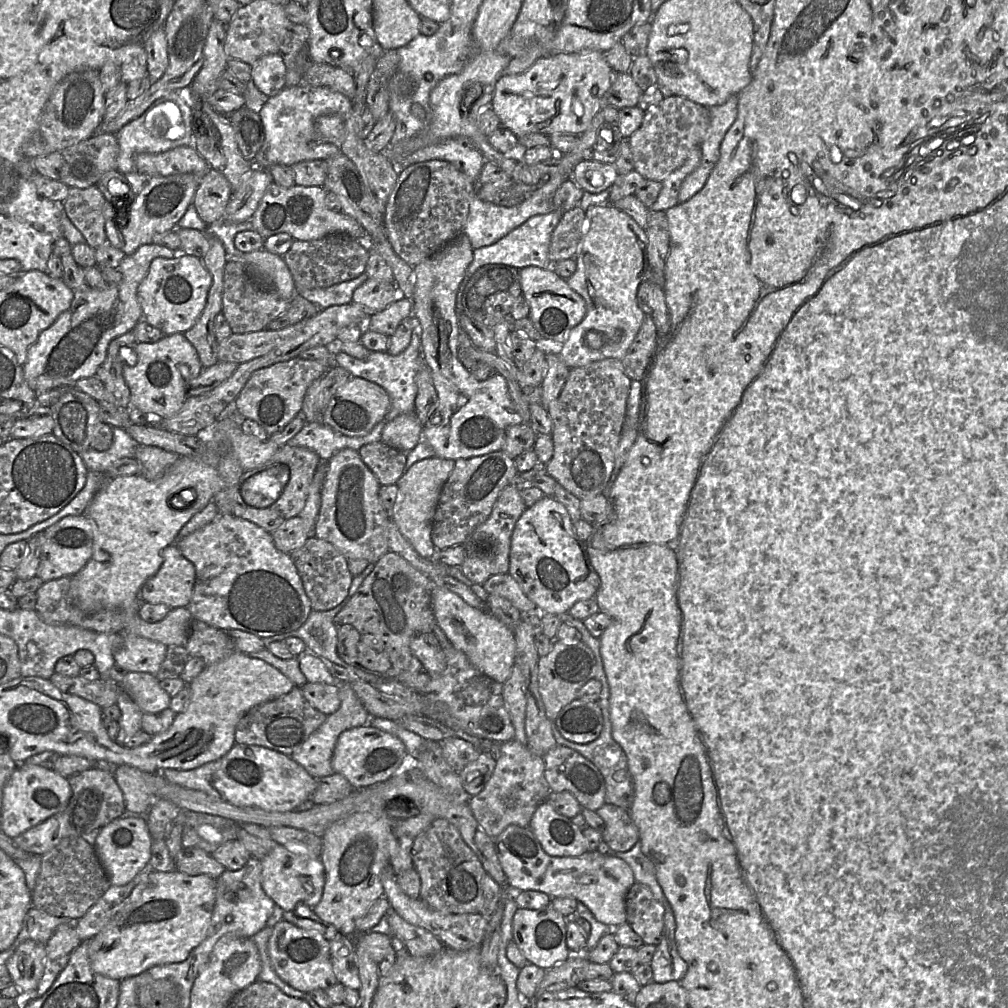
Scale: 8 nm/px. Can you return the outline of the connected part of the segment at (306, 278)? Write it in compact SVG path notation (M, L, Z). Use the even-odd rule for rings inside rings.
M330 234L317 240L294 240L290 249L282 256L286 262L297 290L327 288L352 280L365 272L369 250L358 240L345 234Z

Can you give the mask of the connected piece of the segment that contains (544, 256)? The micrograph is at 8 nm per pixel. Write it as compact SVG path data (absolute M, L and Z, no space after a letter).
M551 211L546 214L532 216L499 241L485 247L474 249L473 259L465 271L464 278L459 285L458 291L464 290L471 275L477 269L488 264L504 264L519 270L528 266L549 269L552 264L548 257L551 236L561 216L561 211Z

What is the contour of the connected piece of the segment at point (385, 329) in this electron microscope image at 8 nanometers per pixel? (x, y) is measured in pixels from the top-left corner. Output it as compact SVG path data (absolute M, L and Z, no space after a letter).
M407 298L397 299L385 309L370 315L370 320L366 323L365 329L391 336L401 321L412 314L412 300Z

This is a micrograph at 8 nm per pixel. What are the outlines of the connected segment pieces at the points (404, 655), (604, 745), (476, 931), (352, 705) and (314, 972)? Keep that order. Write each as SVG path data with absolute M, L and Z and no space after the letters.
M391 551L383 555L374 564L357 592L334 618L339 657L366 673L379 674L382 677L395 677L403 672L413 656L411 640L417 635L433 631L435 617L432 609L432 587L431 579L400 555Z
M568 611L561 614L557 614L557 616L559 616L561 621L566 622L568 625L575 627L581 633L582 641L592 650L595 656L595 678L599 680L602 685L598 703L603 716L603 727L601 729L599 736L594 741L586 744L579 744L564 738L556 728L554 721L551 721L550 725L551 725L551 731L553 737L557 742L557 744L574 749L575 751L583 755L585 758L590 760L598 768L598 770L601 772L605 780L606 803L614 804L618 807L628 810L631 805L632 797L633 797L633 783L632 783L631 775L628 770L627 757L622 747L612 737L612 724L610 719L610 706L609 706L610 689L603 668L602 658L600 654L599 638L593 636L586 628L586 626L583 624L583 622L580 619L577 619L572 615L570 615Z
M391 865L382 873L384 896L399 916L412 925L422 927L438 938L447 948L456 951L466 951L480 948L486 933L488 922L480 913L452 914L436 911L428 907L421 899L414 899L406 895L397 883L397 876Z
M344 681L340 682L343 684L339 687L340 707L338 710L328 715L326 720L309 736L305 743L290 756L292 760L301 765L317 780L335 773L332 768L332 757L342 732L351 728L368 725L372 717L363 707L349 684Z
M284 920L273 927L268 953L276 974L296 990L309 993L338 983L330 957L330 942L316 931L308 931Z

